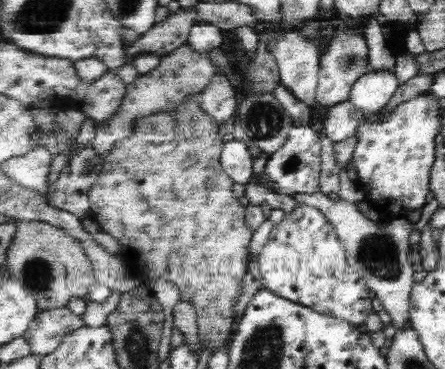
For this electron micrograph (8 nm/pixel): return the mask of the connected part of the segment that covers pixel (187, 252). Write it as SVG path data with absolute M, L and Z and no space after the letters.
M200 94L186 97L185 103L178 105L172 113L153 113L152 116L141 117L134 122L132 133L129 137L115 143L111 152L103 162L102 174L97 178L96 184L88 190L89 217L96 223L98 229L112 235L123 245L127 255L138 262L150 262L153 265L152 274L162 272L164 280L180 292L180 300L191 300L197 314L198 330L201 346L208 348L208 352L216 352L216 348L224 348L224 340L233 336L234 326L240 314L236 315L236 300L240 300L240 288L244 288L244 275L248 272L248 246L252 238L252 231L244 224L246 207L242 207L236 197L233 196L233 181L221 168L220 158L224 142L218 136L217 127L212 118L200 109Z

